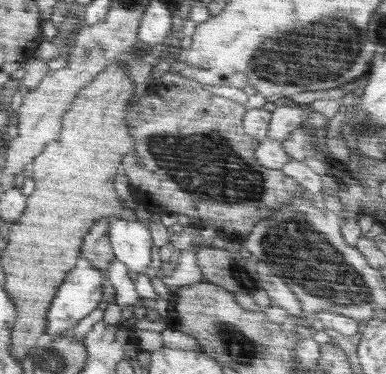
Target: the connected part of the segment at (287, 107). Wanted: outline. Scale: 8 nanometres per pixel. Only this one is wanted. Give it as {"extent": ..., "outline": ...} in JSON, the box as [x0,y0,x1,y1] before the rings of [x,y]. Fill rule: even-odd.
{"extent":[267,101,307,141],"outline":[[[289,101],[278,102],[277,108],[271,112],[271,122],[268,128],[267,139],[284,141],[290,134],[301,126],[307,113],[298,105],[293,105]]]}

